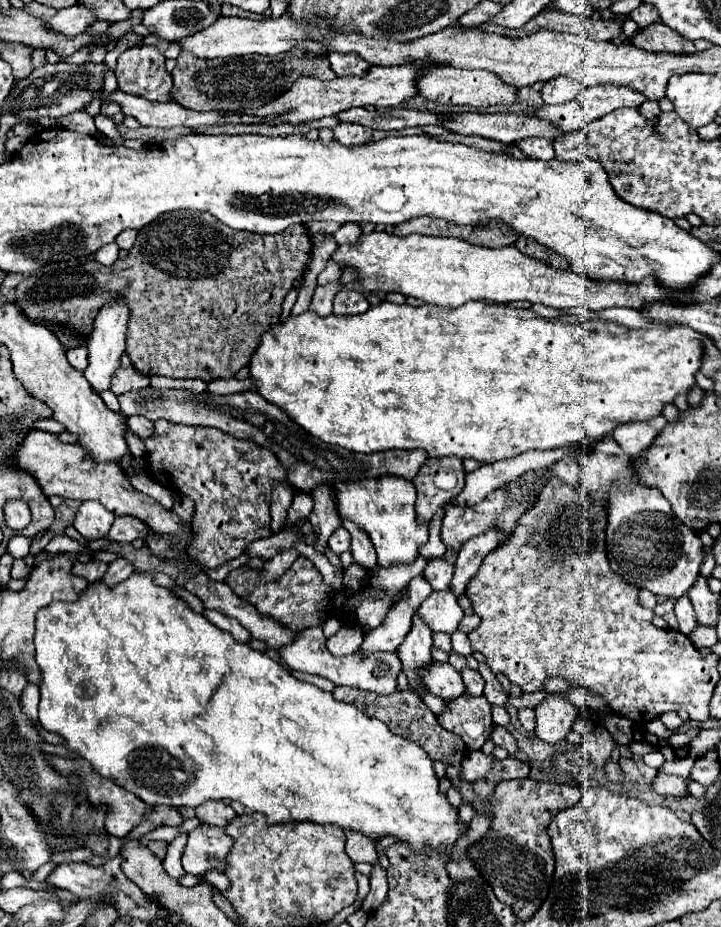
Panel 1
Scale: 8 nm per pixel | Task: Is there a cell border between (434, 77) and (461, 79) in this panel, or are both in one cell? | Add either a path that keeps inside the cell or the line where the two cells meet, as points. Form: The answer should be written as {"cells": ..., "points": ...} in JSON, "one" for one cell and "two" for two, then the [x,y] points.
{"cells":"one","points":[[453,83]]}

